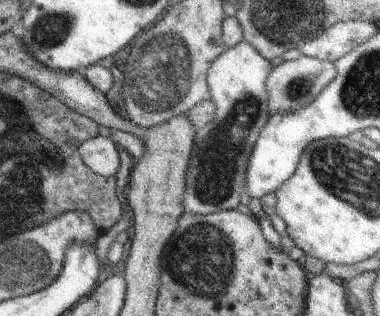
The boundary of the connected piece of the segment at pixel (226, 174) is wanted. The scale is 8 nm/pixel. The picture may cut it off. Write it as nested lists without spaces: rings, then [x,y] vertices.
[[[240,40],[225,50],[210,64],[207,71],[207,84],[210,97],[215,105],[215,116],[204,127],[198,128],[189,157],[185,175],[183,197],[184,212],[206,215],[214,212],[236,210],[240,204],[240,195],[245,189],[247,161],[258,139],[260,130],[269,117],[267,100],[267,79],[274,67],[264,56],[257,52],[252,44]]]

